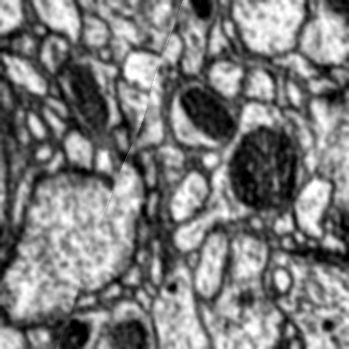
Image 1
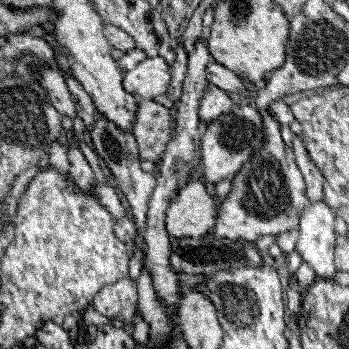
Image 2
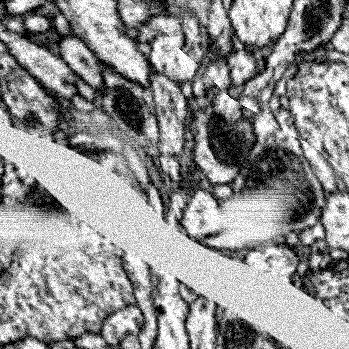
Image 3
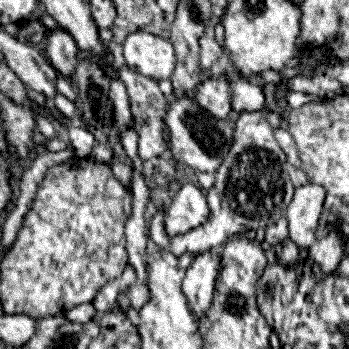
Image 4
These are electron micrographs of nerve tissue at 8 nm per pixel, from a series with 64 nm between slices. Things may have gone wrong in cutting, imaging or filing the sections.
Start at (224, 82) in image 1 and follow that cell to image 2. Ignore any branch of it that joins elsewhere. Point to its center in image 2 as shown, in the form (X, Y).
(217, 102)

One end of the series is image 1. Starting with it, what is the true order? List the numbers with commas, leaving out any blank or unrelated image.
1, 4, 3, 2

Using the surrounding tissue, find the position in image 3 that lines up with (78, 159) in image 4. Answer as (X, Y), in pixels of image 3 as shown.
(96, 149)

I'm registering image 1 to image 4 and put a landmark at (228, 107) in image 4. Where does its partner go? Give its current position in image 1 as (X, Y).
(235, 90)

